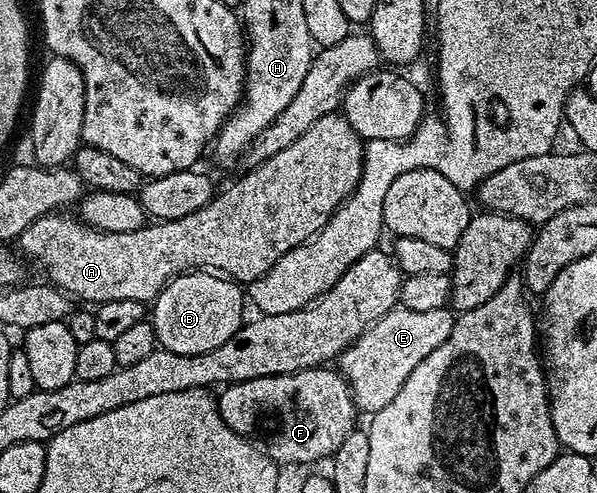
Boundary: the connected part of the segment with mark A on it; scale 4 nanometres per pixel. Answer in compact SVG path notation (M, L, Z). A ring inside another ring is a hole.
M342 113L326 114L321 116L321 120L317 120L317 124L313 124L313 128L309 128L309 132L305 132L305 136L300 136L294 144L289 144L289 148L277 152L277 156L273 156L273 160L265 160L265 164L248 169L244 178L237 179L232 186L227 186L224 190L222 187L211 199L211 202L205 204L205 208L197 208L197 212L189 212L189 216L181 216L177 220L169 220L168 222L156 221L154 224L143 226L137 232L101 232L97 228L84 224L74 213L52 212L33 220L33 224L29 224L29 228L25 228L25 232L19 234L17 246L22 257L28 263L36 262L47 273L46 281L50 285L59 290L64 290L72 299L78 300L80 298L83 301L80 303L83 304L98 304L109 300L137 300L147 304L158 296L178 274L186 274L192 270L204 269L208 272L222 272L226 277L240 284L250 284L253 280L265 276L269 272L269 268L273 268L273 264L277 264L277 260L281 260L281 256L285 256L285 252L297 248L303 242L310 242L321 228L325 228L325 224L340 204L346 198L350 198L361 180L364 145L364 139L360 138L359 133L351 127L349 120L343 117Z

